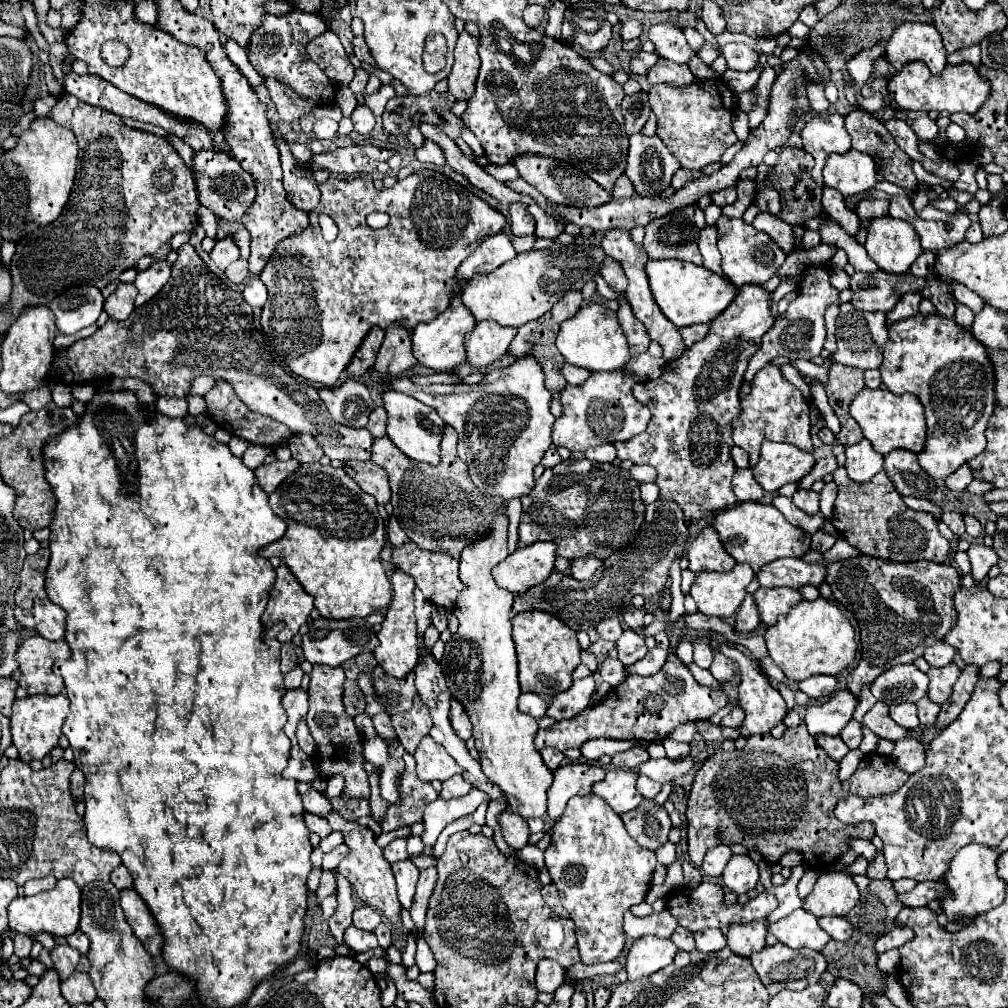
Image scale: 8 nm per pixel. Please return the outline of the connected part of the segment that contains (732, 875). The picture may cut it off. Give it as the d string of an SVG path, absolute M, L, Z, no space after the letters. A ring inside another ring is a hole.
M731 856L721 880L731 892L747 894L759 884L757 864L749 856Z

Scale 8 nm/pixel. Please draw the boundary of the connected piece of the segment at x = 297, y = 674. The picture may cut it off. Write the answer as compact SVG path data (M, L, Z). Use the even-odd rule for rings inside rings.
M301 666L293 668L293 672L285 674L285 688L299 688L301 686L301 678L303 678Z

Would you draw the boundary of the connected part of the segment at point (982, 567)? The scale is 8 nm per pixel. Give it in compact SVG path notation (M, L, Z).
M973 542L969 546L967 554L969 554L969 560L971 560L971 576L973 576L975 582L981 582L987 576L989 568L995 566L997 560L999 560L997 554L991 548L987 548L985 544L979 544L979 542Z

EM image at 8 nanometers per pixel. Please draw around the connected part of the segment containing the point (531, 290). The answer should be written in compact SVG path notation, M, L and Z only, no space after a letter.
M575 240L563 246L555 242L551 252L523 252L489 274L475 274L467 284L465 292L461 294L461 300L465 308L475 316L475 322L493 320L499 326L521 326L531 318L543 316L547 310L551 310L565 292L573 288L581 290L583 284L593 280L593 274L599 272L603 258L605 252L597 244L585 244L581 240Z

